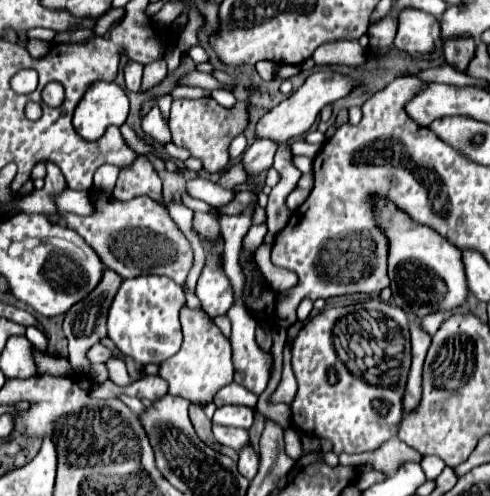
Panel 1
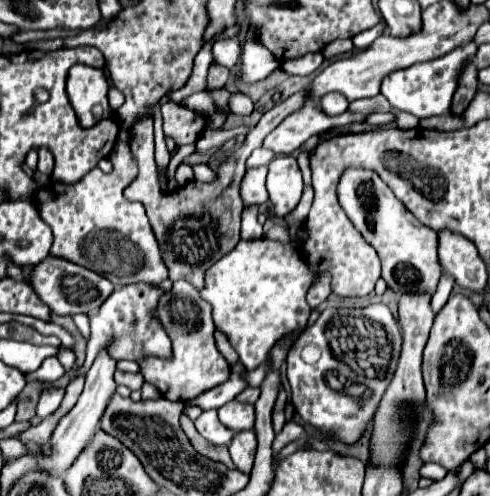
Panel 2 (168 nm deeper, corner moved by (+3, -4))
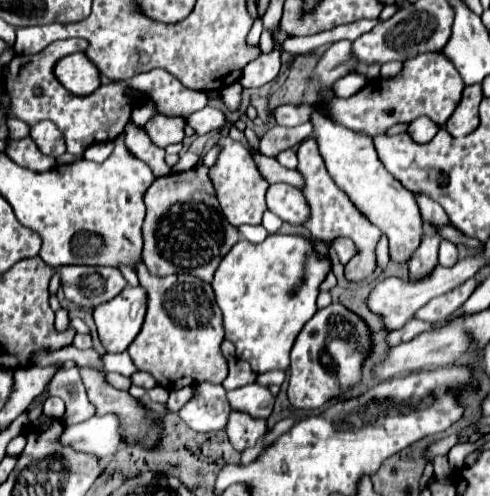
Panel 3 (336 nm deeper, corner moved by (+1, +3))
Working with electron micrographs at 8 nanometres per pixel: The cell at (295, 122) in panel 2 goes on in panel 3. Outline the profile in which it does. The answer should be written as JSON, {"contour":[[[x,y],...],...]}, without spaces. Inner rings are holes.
{"contour":[[[423,53],[423,55],[407,61],[403,67],[403,73],[399,77],[371,79],[359,93],[355,93],[349,99],[323,97],[319,101],[301,101],[297,105],[281,105],[273,113],[275,113],[279,127],[299,127],[303,123],[309,123],[313,113],[319,111],[325,117],[331,117],[333,121],[337,121],[339,125],[343,125],[347,129],[363,131],[371,137],[377,137],[377,135],[385,133],[385,129],[391,127],[393,123],[401,123],[401,121],[411,123],[421,115],[431,117],[433,121],[437,121],[443,127],[445,121],[455,111],[455,107],[461,99],[463,87],[465,85],[461,81],[461,75],[457,73],[457,69],[453,67],[453,63],[449,59],[445,59],[441,53]]]}

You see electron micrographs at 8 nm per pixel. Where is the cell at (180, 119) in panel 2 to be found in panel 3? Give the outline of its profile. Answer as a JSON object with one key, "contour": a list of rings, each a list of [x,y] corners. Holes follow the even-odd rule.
{"contour":[[[157,115],[147,121],[147,133],[151,135],[153,143],[159,147],[167,147],[171,143],[183,141],[185,135],[185,119],[183,117],[167,117],[167,115]]]}

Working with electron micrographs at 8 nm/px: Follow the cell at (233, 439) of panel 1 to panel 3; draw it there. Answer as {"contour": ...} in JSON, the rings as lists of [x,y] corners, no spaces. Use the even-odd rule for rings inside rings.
{"contour":[[[199,383],[195,397],[179,411],[179,417],[195,431],[219,431],[227,427],[229,413],[223,385]]]}

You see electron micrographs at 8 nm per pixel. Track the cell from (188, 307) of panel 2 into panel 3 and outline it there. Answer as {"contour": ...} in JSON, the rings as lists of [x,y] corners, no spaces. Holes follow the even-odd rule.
{"contour":[[[137,265],[137,275],[147,291],[145,323],[127,349],[137,369],[151,373],[167,391],[197,385],[199,381],[223,383],[227,377],[227,361],[219,349],[223,325],[211,285],[193,275],[153,277],[145,265]]]}

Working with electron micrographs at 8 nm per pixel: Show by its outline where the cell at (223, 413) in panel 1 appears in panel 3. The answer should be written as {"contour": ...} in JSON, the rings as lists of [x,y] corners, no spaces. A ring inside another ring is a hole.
{"contour":[[[257,383],[239,387],[235,391],[227,391],[227,399],[231,409],[243,409],[245,413],[251,413],[251,417],[263,417],[267,419],[273,409],[273,395],[267,387],[261,387]]]}

